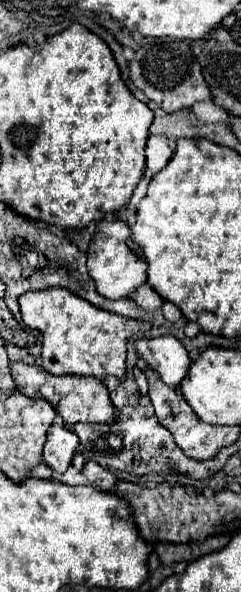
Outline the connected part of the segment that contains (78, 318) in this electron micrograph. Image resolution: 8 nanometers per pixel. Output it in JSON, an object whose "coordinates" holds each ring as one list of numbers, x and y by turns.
{"coordinates":[[44,288,22,294,20,312,28,328,42,332,42,366,56,376,82,374,104,380,112,374,118,380,124,380,126,340,136,332,144,334,150,330,148,322,96,308,66,288]]}

